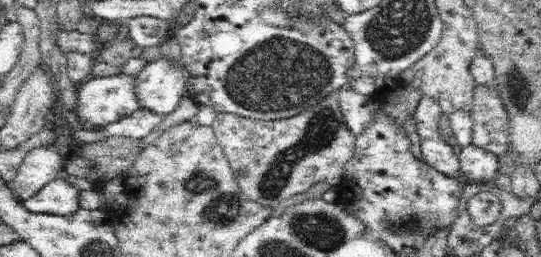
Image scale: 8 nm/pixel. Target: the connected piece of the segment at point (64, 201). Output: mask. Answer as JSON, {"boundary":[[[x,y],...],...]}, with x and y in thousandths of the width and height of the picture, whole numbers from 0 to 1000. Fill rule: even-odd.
{"boundary":[[[118,693],[92,704],[63,759],[37,774],[41,805],[55,829],[122,833],[144,813],[144,735]]]}

